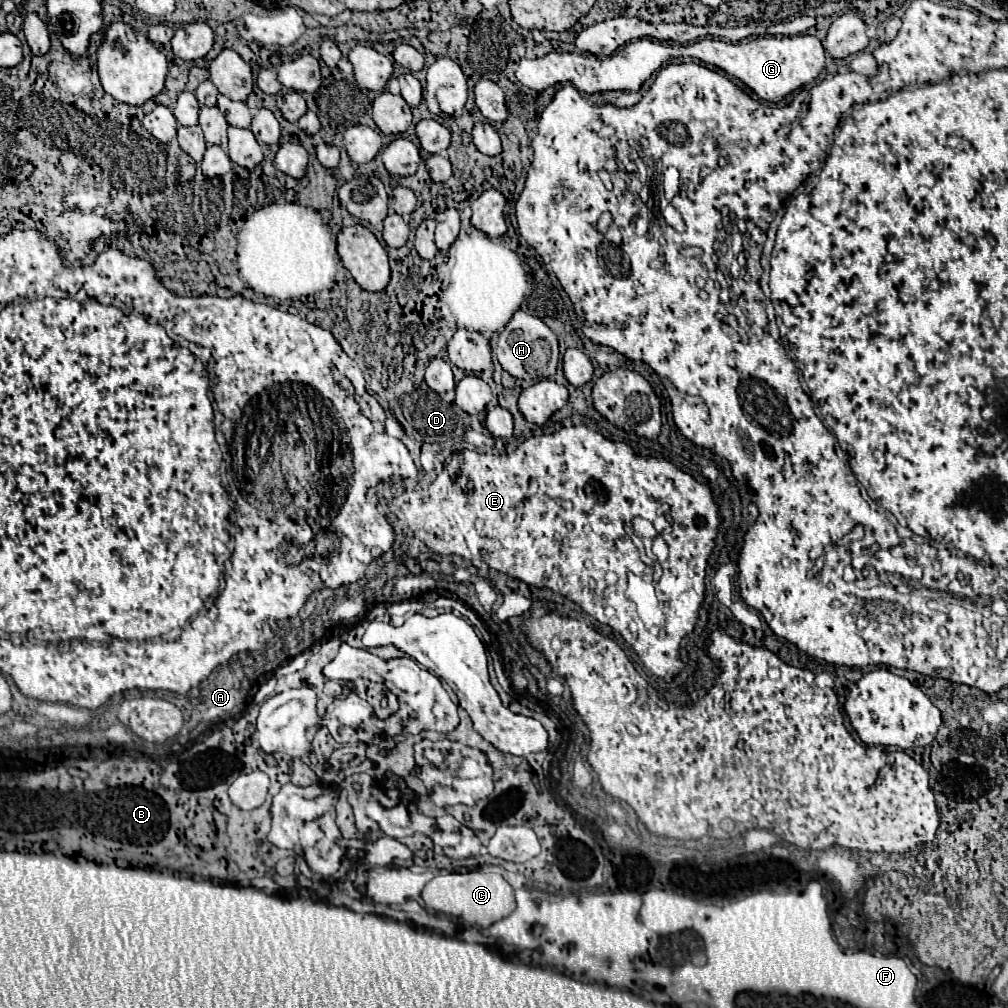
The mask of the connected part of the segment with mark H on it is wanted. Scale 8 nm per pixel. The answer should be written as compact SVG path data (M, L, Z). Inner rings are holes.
M516 312L504 332L498 336L496 346L496 358L500 366L514 378L536 382L542 378L550 378L556 372L558 366L558 340L556 334L536 316L530 316L526 312Z

